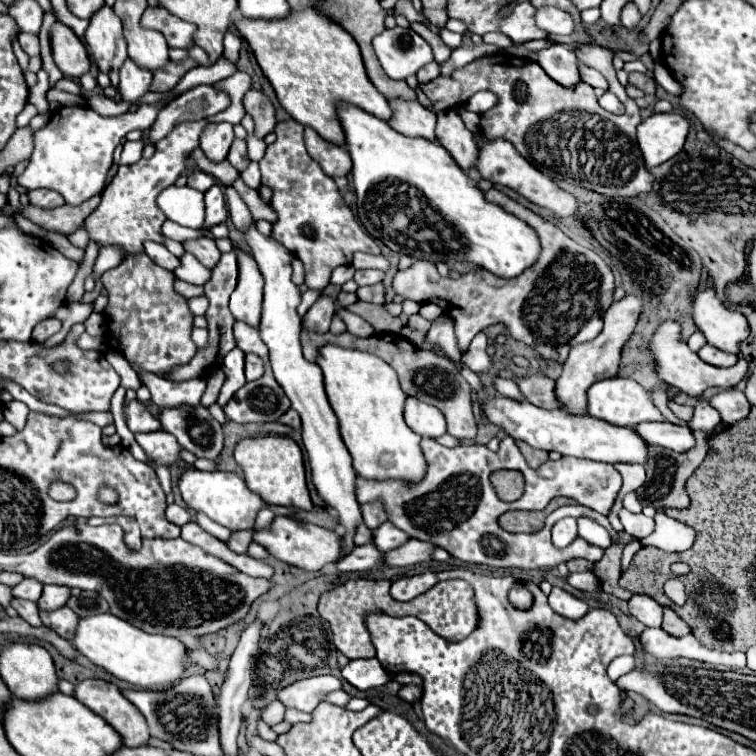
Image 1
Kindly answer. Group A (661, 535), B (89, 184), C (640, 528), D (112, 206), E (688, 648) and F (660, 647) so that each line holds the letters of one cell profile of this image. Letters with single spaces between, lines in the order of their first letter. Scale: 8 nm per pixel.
A
B
C
D
E F

